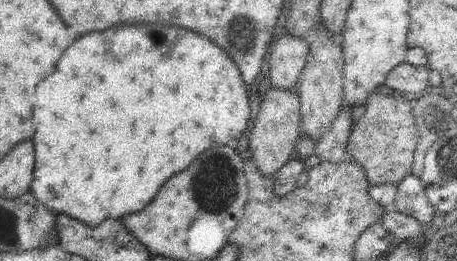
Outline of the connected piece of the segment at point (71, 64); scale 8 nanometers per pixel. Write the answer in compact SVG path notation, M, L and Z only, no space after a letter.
M161 25L111 27L109 31L103 33L89 33L79 41L75 41L59 59L55 71L37 85L37 93L35 93L37 101L33 109L33 123L35 123L33 143L35 143L37 161L34 165L30 192L53 215L64 214L83 222L90 228L96 228L107 218L121 220L129 214L139 213L153 201L157 192L173 175L187 169L187 165L191 165L203 151L211 147L211 143L223 147L233 141L231 145L234 145L242 135L250 131L252 114L255 114L250 89L243 81L237 65L217 45L213 45L205 37L199 37L197 33L189 33L185 29L175 29L175 27L161 27Z

